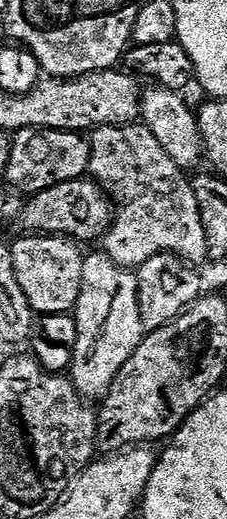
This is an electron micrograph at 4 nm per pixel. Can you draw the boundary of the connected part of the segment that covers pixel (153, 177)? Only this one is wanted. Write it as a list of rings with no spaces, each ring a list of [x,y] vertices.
[[[147,124],[98,128],[90,139],[92,158],[88,172],[112,197],[116,207],[111,229],[102,237],[102,251],[118,266],[129,270],[139,270],[150,258],[167,252],[189,262],[207,261],[206,230],[189,173],[166,154]]]

